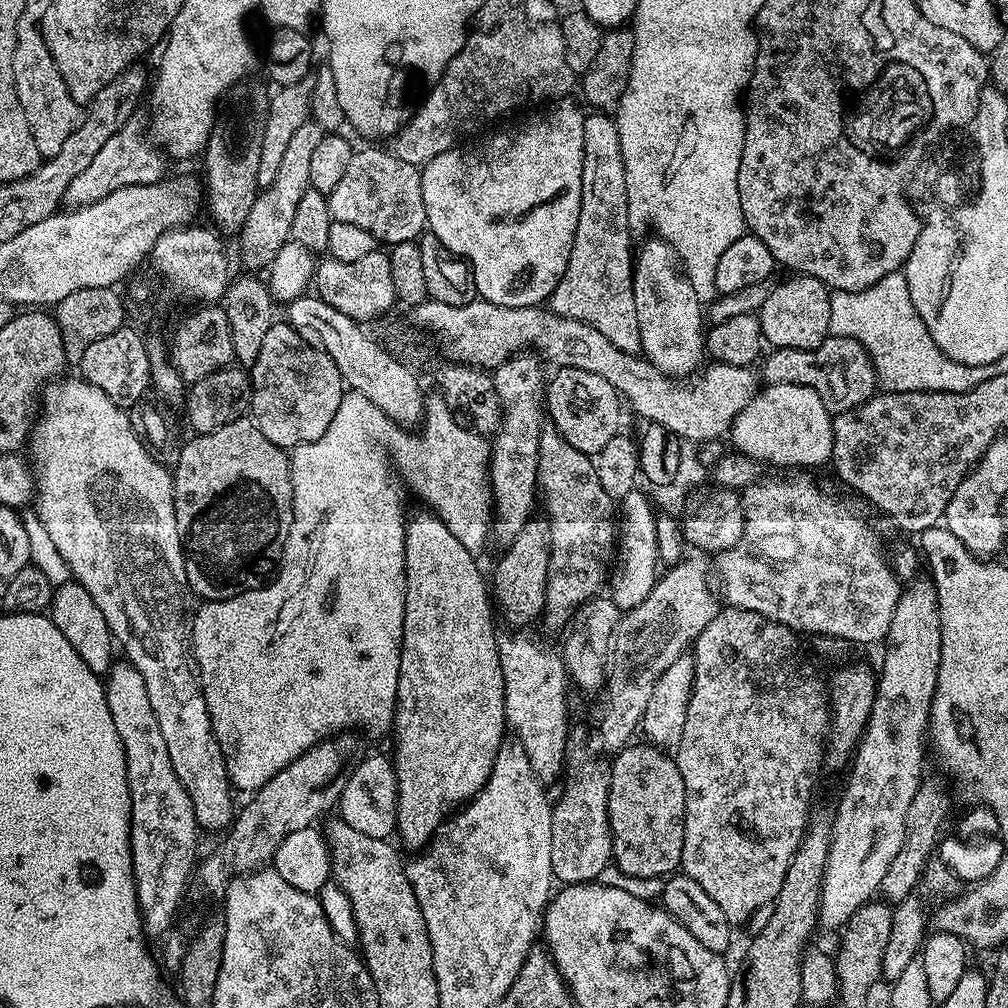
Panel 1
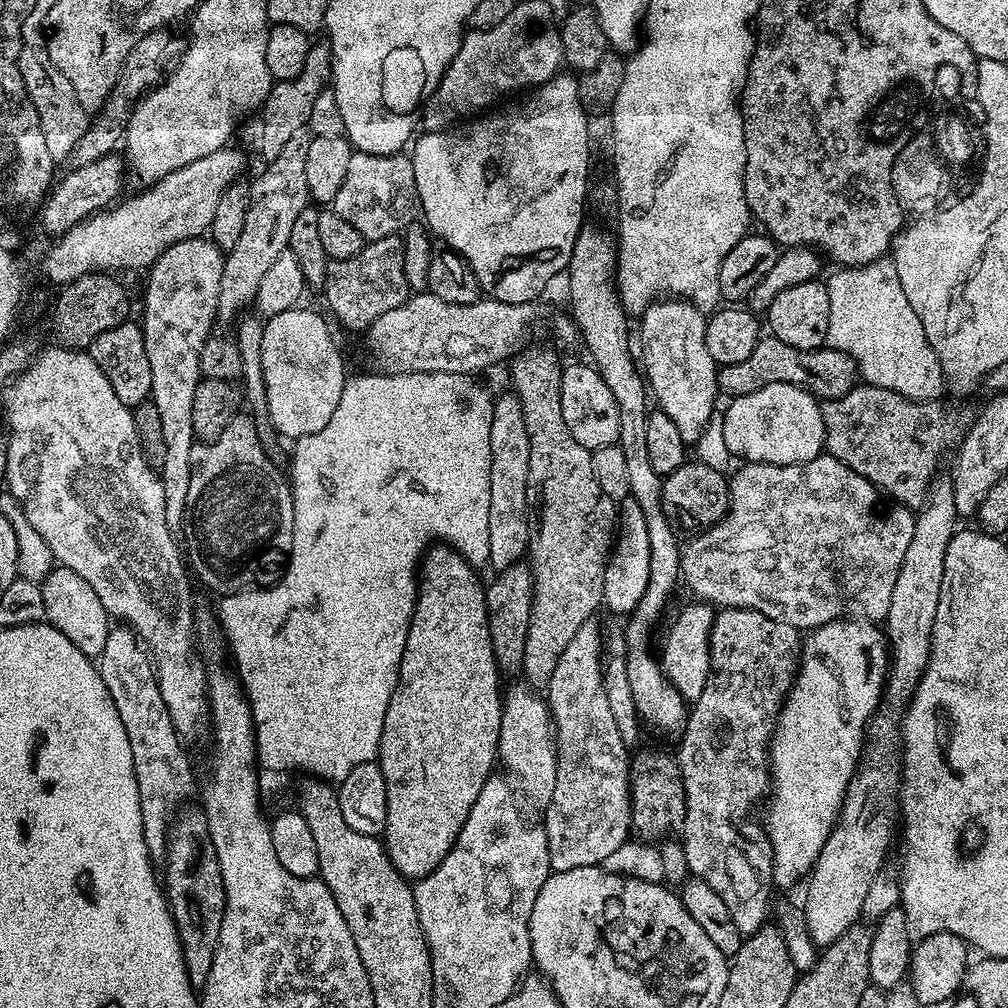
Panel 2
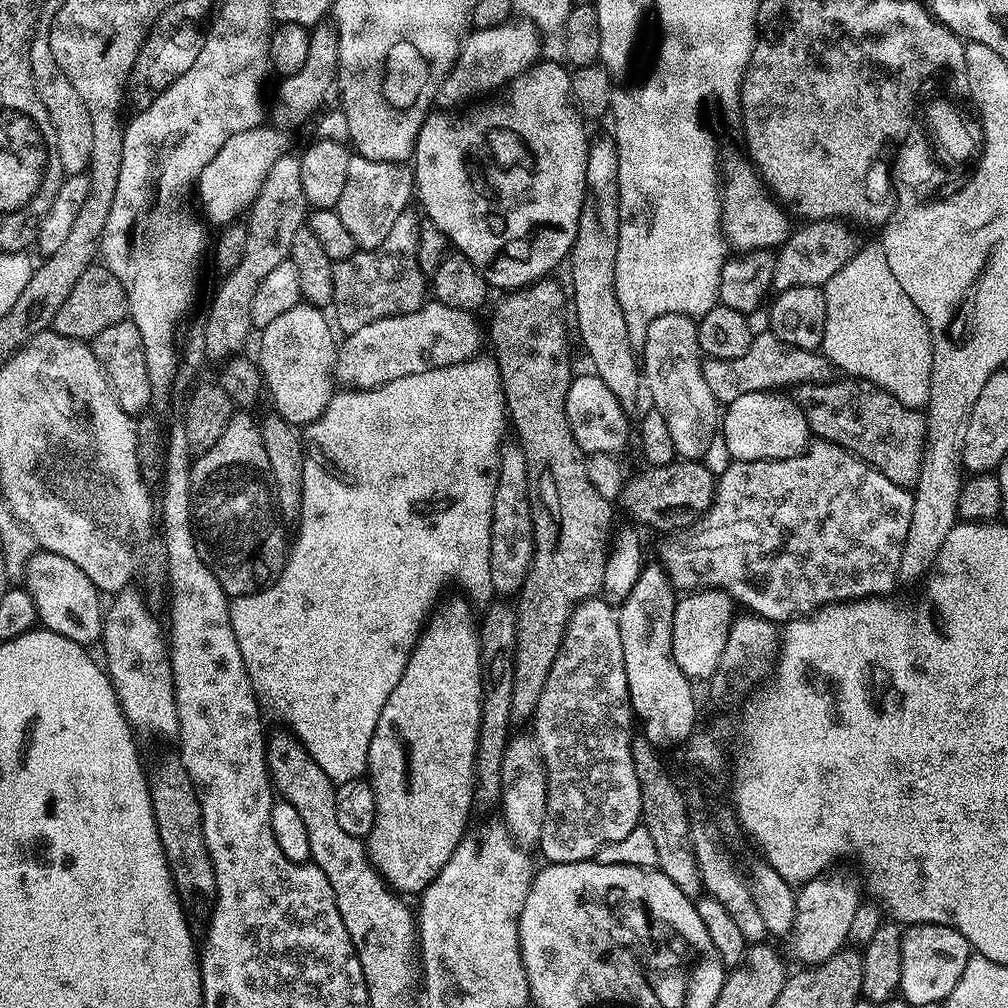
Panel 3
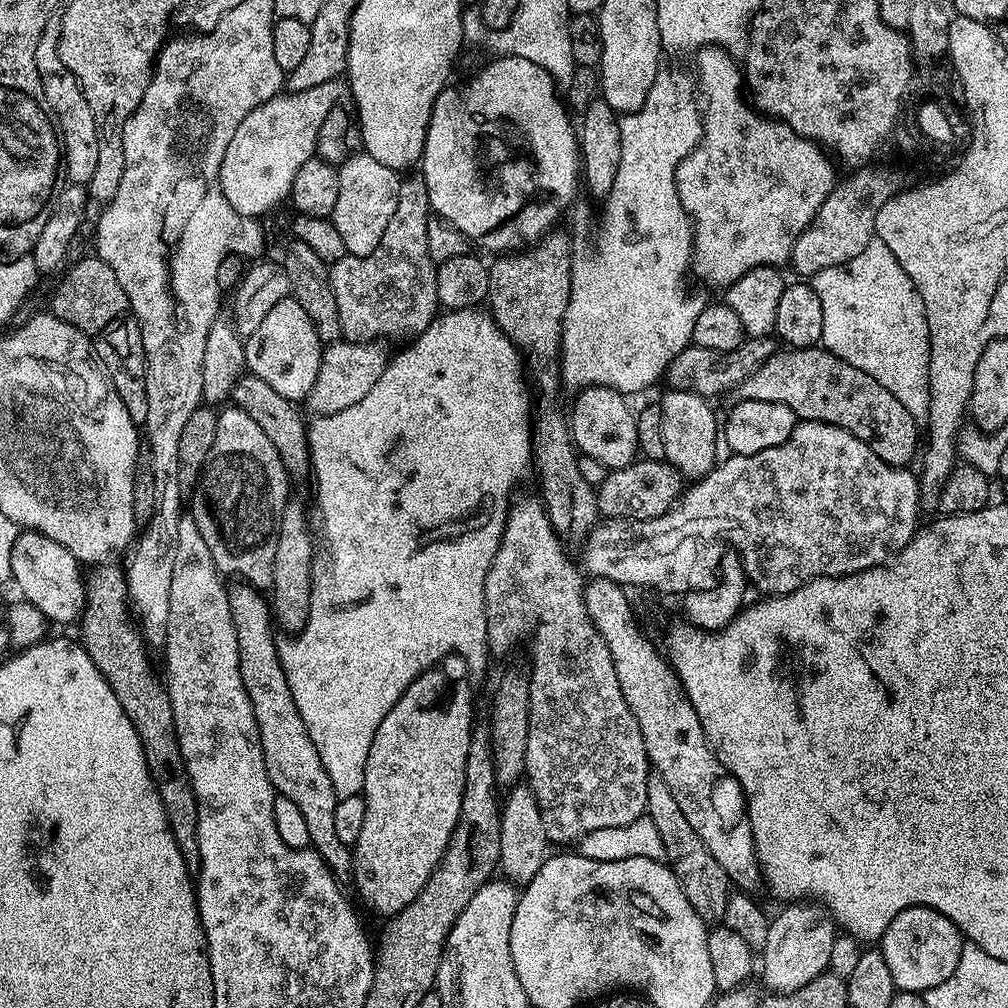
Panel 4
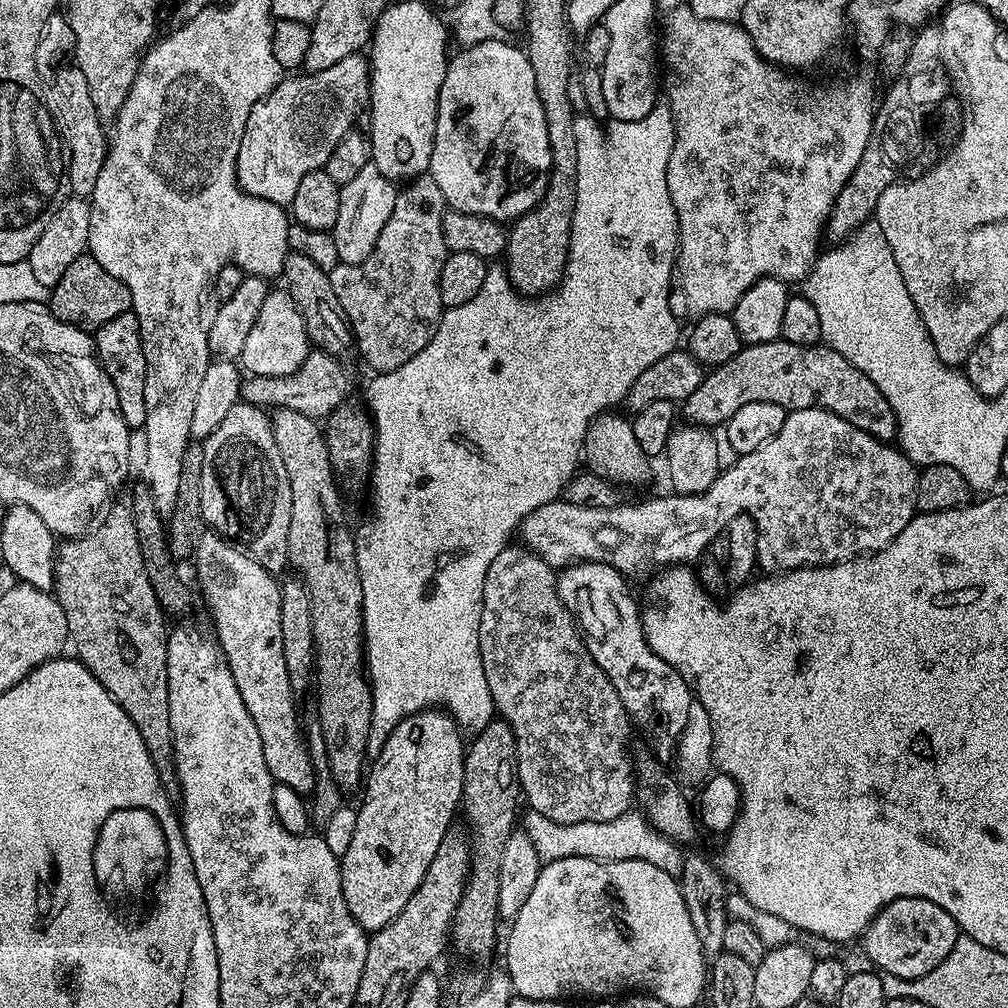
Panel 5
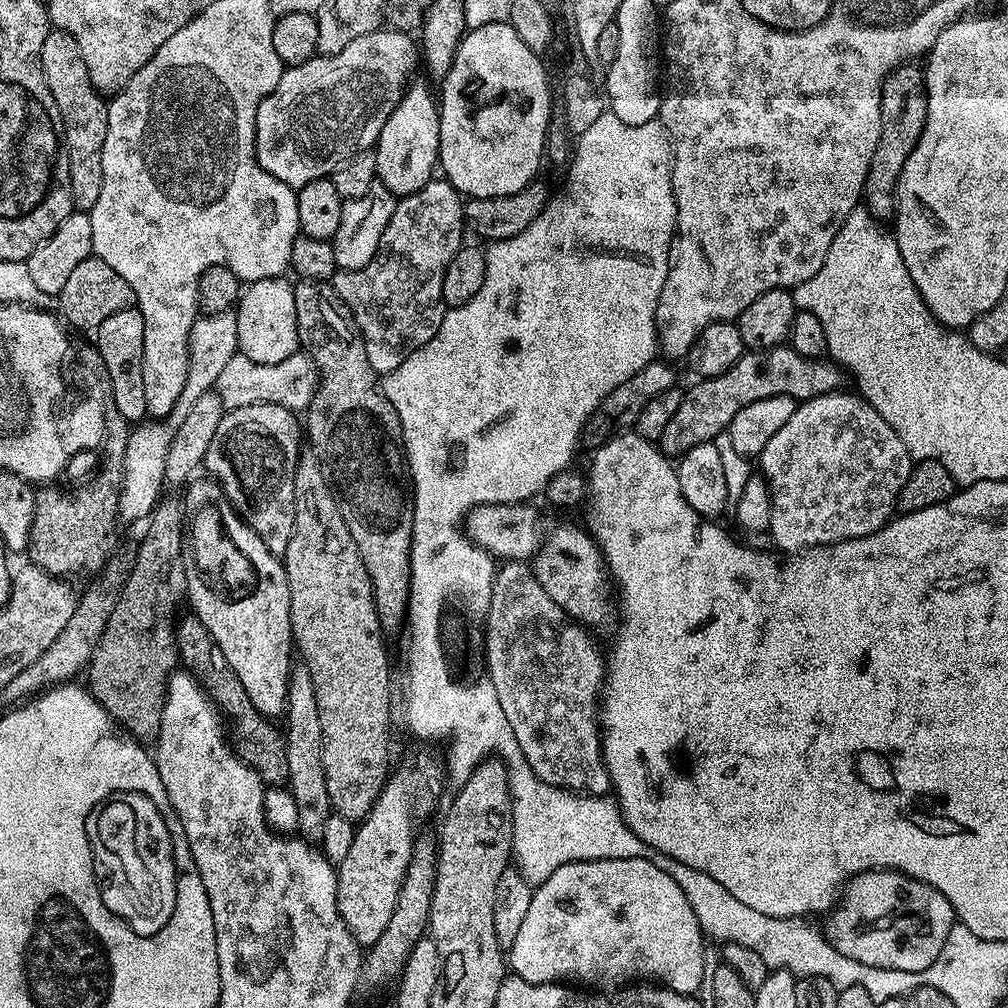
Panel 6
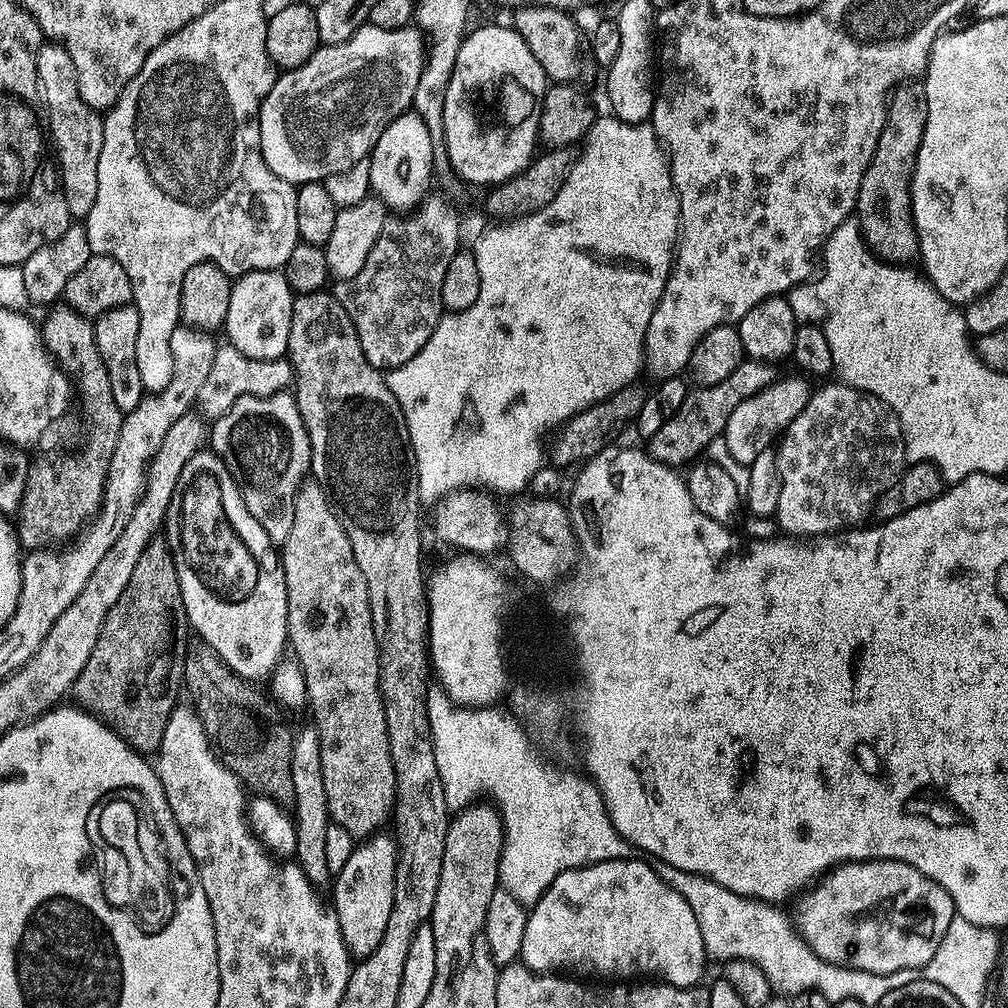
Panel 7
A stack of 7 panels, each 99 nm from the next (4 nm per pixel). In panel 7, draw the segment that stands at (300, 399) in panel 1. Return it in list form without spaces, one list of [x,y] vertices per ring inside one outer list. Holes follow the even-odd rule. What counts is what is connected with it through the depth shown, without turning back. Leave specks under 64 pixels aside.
[[[258,270],[235,277],[230,294],[230,310],[226,310],[226,322],[223,327],[223,331],[228,332],[227,343],[251,360],[279,360],[287,357],[293,299],[292,287],[286,282],[283,271]]]

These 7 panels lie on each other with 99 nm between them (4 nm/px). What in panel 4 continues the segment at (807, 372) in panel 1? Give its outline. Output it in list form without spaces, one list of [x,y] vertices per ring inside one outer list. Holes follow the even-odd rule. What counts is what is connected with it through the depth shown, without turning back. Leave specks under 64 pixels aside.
[[[753,336],[745,339],[738,350],[719,352],[718,350],[706,350],[702,346],[692,344],[676,355],[670,363],[670,376],[672,374],[673,389],[682,392],[693,392],[705,398],[720,396],[723,392],[739,389],[746,377],[754,374],[762,362],[769,360],[773,352],[777,351],[778,344],[772,336]]]

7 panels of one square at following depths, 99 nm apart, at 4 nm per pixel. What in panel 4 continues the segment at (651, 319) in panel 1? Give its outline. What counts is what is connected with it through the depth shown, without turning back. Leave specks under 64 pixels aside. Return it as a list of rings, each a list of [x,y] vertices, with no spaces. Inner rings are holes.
[[[668,390],[664,397],[658,400],[662,410],[662,446],[664,460],[671,464],[685,481],[695,482],[716,467],[715,436],[718,420],[712,413],[712,408],[705,397],[693,392]]]

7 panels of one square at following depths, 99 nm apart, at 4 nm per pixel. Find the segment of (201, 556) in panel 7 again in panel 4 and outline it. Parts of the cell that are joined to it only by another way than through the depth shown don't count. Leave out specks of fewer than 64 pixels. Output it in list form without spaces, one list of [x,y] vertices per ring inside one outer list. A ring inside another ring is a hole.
[[[240,582],[237,585],[236,589],[233,587],[229,591],[228,601],[238,638],[242,686],[246,686],[246,694],[254,710],[254,722],[258,722],[266,774],[277,793],[290,798],[290,802],[294,802],[294,806],[298,806],[299,812],[304,815],[312,851],[320,855],[322,862],[326,862],[333,876],[351,877],[351,847],[342,842],[338,834],[334,834],[334,806],[338,798],[334,794],[330,774],[326,774],[326,766],[322,766],[318,746],[314,746],[306,730],[306,722],[302,722],[302,714],[298,714],[298,706],[294,706],[294,698],[290,694],[290,686],[276,649],[278,636],[272,633],[274,616],[269,601],[265,597],[263,600],[260,597],[263,595],[251,584]]]

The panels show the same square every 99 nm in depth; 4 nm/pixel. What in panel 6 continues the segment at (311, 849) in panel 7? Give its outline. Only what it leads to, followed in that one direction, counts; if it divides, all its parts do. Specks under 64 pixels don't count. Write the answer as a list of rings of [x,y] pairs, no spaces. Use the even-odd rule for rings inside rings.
[[[303,662],[297,663],[292,671],[288,673],[288,707],[286,709],[286,721],[288,725],[282,728],[284,741],[286,742],[286,766],[288,767],[287,789],[291,792],[294,802],[298,805],[298,832],[303,839],[309,842],[319,842],[322,838],[322,828],[326,826],[326,818],[333,815],[332,799],[326,790],[326,770],[322,770],[322,721],[318,718],[318,698],[314,698],[314,678],[310,678],[310,670]]]

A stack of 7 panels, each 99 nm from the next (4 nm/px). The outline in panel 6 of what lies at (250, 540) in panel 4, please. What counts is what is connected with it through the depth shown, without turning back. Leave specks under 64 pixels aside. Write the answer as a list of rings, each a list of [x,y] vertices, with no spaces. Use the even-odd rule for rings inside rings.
[[[251,404],[250,406],[242,406],[225,411],[222,422],[218,422],[218,430],[214,434],[214,442],[210,442],[210,450],[206,450],[204,455],[203,467],[208,468],[207,475],[219,484],[224,497],[230,501],[232,507],[236,509],[236,513],[250,526],[250,530],[254,530],[254,534],[258,534],[258,538],[262,538],[262,542],[266,542],[266,546],[274,555],[283,557],[286,546],[290,546],[290,534],[294,530],[294,470],[296,469],[296,459],[300,457],[302,451],[302,428],[296,425],[298,420],[297,413],[291,412],[289,408],[283,408],[277,404]]]

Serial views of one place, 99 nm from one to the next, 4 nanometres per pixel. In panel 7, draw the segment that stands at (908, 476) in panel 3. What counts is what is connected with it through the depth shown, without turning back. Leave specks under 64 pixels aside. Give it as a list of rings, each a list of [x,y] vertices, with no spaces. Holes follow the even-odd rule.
[[[745,358],[738,370],[734,370],[734,374],[727,378],[722,378],[722,382],[714,382],[714,386],[693,387],[686,394],[678,414],[674,414],[674,418],[670,418],[670,422],[666,422],[666,426],[662,426],[658,434],[647,437],[648,455],[674,469],[679,469],[680,464],[691,465],[705,451],[709,442],[723,436],[726,422],[730,422],[730,414],[738,410],[740,403],[748,396],[760,392],[770,382],[768,368],[765,361]]]

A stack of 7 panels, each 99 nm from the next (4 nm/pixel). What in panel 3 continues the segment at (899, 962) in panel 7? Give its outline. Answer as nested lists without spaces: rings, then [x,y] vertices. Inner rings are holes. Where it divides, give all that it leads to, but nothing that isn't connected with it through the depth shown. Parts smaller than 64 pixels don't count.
[[[909,924],[900,938],[900,954],[902,978],[899,995],[910,1006],[939,1005],[948,997],[950,990],[958,986],[958,978],[962,978],[962,970],[966,970],[970,949],[966,938],[962,938],[956,928],[945,924]]]

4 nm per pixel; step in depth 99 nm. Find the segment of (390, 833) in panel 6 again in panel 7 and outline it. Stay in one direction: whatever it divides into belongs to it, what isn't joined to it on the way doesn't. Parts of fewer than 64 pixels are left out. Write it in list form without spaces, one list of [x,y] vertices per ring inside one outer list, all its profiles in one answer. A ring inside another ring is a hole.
[[[377,834],[363,842],[357,843],[350,854],[350,862],[335,873],[334,883],[330,889],[331,907],[338,918],[338,926],[342,930],[344,945],[348,948],[349,957],[363,958],[378,950],[378,942],[382,942],[382,933],[386,931],[386,922],[390,918],[390,910],[394,906],[394,882],[396,881],[396,841],[391,835]]]

